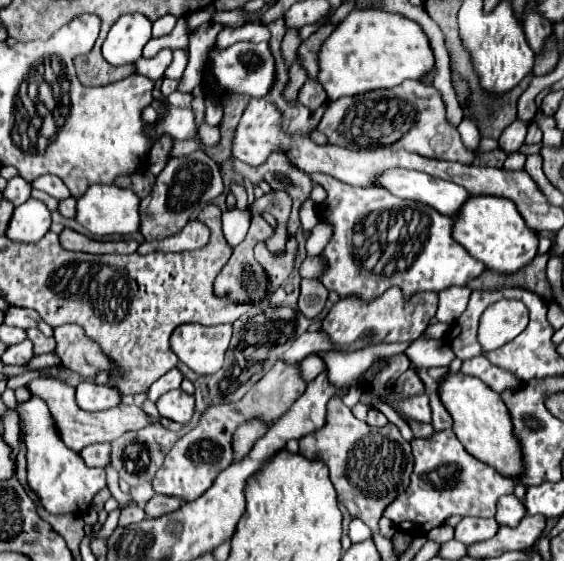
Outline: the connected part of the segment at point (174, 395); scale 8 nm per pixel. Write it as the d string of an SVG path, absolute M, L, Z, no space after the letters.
M182 389L168 391L156 401L156 407L162 417L176 421L180 425L186 425L194 415L194 397L184 393Z

